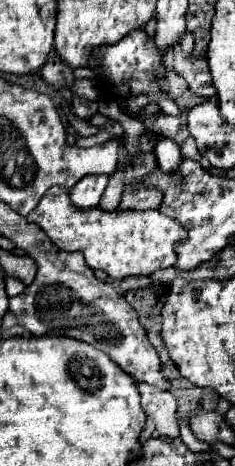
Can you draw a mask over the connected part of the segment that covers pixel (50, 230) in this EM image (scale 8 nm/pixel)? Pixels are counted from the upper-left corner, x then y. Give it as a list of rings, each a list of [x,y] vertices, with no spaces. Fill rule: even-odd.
[[[52,187],[38,203],[38,207],[28,215],[28,221],[38,223],[50,241],[64,251],[80,251],[90,269],[102,269],[112,279],[152,275],[156,269],[172,267],[176,261],[174,245],[186,239],[186,231],[180,223],[168,215],[152,211],[102,211],[88,209],[80,211],[70,205],[68,191],[62,187]]]

